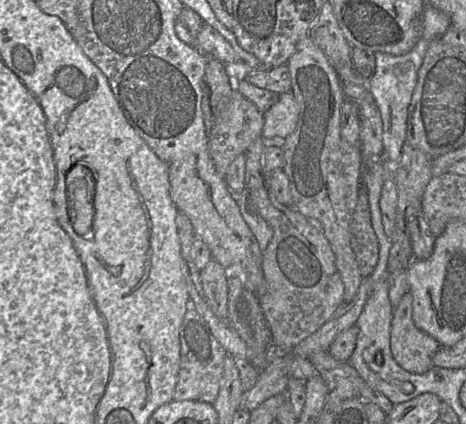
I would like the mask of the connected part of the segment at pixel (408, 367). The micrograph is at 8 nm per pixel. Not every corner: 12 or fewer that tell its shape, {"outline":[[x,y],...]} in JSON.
{"outline":[[409,291],[393,310],[390,347],[423,374],[441,346],[416,327]]}

